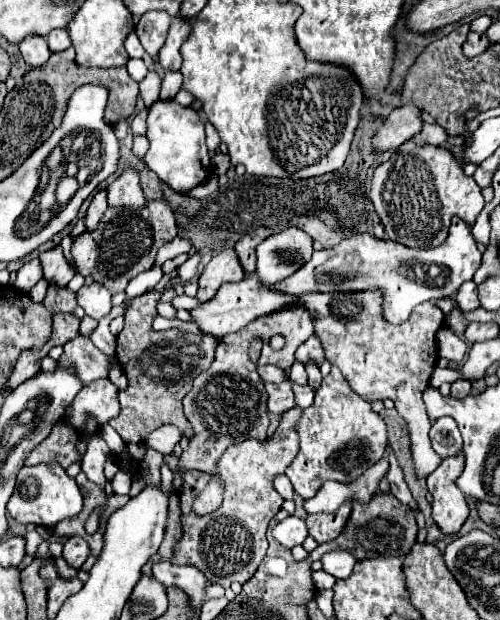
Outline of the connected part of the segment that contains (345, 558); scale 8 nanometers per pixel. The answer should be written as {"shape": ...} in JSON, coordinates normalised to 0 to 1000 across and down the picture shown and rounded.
{"shape":[[[670,887],[662,892],[650,892],[642,898],[642,908],[646,908],[646,918],[658,921],[666,931],[692,934],[706,924],[706,915],[710,915],[714,902],[694,889]]]}

